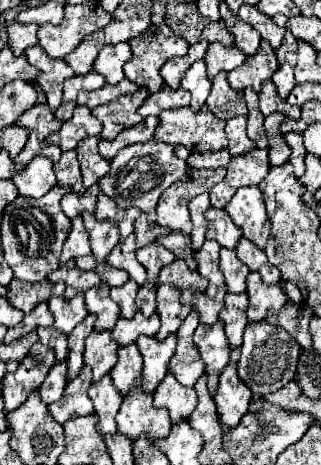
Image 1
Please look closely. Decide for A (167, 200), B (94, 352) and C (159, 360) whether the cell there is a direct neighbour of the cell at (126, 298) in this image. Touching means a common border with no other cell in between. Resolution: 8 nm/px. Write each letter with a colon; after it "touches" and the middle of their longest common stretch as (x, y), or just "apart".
A: apart
B: apart
C: apart

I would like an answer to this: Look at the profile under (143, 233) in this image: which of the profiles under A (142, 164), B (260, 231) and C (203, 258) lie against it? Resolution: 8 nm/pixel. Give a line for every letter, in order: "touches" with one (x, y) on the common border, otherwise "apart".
A: touches (147, 218)
B: apart
C: apart

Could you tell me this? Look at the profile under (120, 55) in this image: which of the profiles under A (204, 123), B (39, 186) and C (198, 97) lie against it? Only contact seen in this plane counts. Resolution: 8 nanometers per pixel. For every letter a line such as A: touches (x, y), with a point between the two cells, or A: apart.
A: apart
B: apart
C: apart

